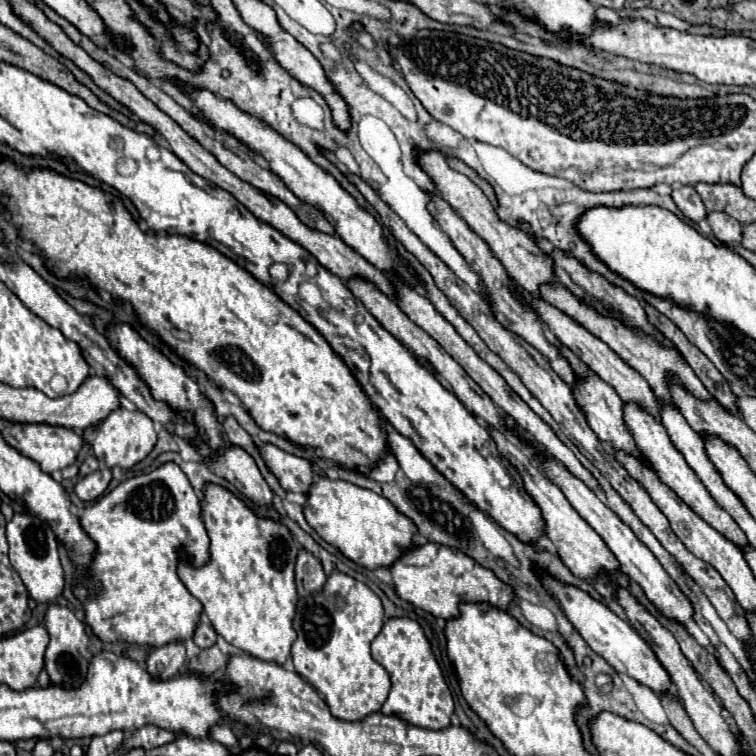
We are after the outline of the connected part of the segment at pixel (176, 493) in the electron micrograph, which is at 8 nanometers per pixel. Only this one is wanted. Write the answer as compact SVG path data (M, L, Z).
M168 462L158 470L142 476L134 476L118 484L112 492L86 506L80 516L82 528L96 542L96 558L90 568L90 580L84 588L74 586L74 594L86 608L86 622L96 636L104 642L124 640L136 644L150 644L160 648L170 642L186 642L194 636L200 624L202 604L188 592L178 576L178 564L182 558L190 558L194 566L206 566L210 562L210 538L202 520L202 506L186 474Z

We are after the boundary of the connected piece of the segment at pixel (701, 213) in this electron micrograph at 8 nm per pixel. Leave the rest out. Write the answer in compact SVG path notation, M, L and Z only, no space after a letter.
M678 186L672 190L672 200L682 210L686 218L692 222L700 222L706 216L706 208L698 196L698 192L692 186Z

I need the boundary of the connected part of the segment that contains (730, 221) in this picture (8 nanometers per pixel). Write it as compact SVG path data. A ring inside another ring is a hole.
M708 212L706 220L708 220L714 236L722 244L738 242L742 238L742 224L738 220L734 220L732 216L728 216L724 212Z

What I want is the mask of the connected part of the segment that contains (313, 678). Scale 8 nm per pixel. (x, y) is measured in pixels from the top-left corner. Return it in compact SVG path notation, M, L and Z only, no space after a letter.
M336 570L316 596L298 600L294 618L298 638L292 644L294 668L324 696L332 716L338 720L364 720L368 714L380 712L388 698L390 676L370 654L370 644L382 626L384 610L380 598L366 584Z

